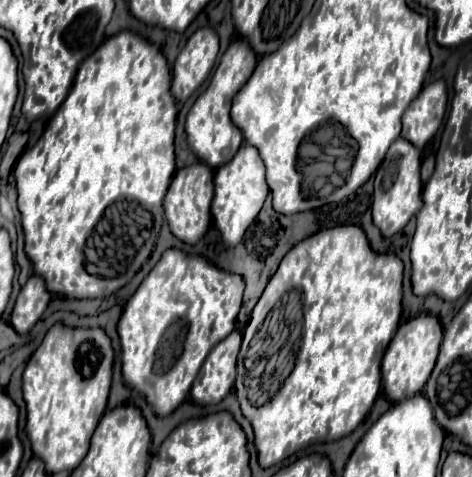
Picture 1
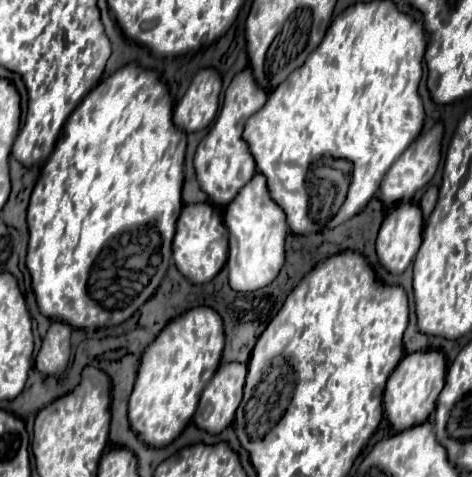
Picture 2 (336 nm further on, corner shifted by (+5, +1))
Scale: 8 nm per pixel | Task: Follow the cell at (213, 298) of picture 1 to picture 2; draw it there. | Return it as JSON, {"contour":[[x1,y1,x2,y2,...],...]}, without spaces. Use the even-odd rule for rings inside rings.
{"contour":[[195,308,173,320,141,356,137,382,129,398,129,422,151,448,165,448,191,422,199,396,213,378,223,352,223,322,211,308]]}

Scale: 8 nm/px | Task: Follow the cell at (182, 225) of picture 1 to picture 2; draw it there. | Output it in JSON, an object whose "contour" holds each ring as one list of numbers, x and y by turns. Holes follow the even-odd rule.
{"contour":[[189,204,183,208,177,220,177,234,173,240,173,260,177,270,191,284,211,282,227,262,227,228,223,226,223,214,213,204]]}

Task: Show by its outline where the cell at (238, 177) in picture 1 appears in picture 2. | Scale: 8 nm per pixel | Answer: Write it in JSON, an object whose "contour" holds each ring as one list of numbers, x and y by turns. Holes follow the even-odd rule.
{"contour":[[255,174,255,180,239,192,239,200,225,208,225,226,229,232,229,284,235,292,255,292,269,286,285,266,285,238,289,234,283,210,271,200,267,180]]}

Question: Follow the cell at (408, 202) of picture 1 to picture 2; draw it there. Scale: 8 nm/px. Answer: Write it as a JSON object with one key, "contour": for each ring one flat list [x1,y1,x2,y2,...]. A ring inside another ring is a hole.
{"contour":[[399,204,391,216,385,216,377,236,377,256,391,274,403,274,413,264,421,246,423,216,415,204]]}

